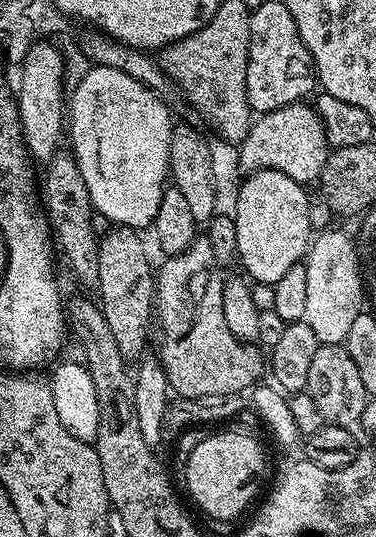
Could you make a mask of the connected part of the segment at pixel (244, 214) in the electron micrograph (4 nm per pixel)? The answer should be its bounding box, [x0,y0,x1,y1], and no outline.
[233,170,313,285]

